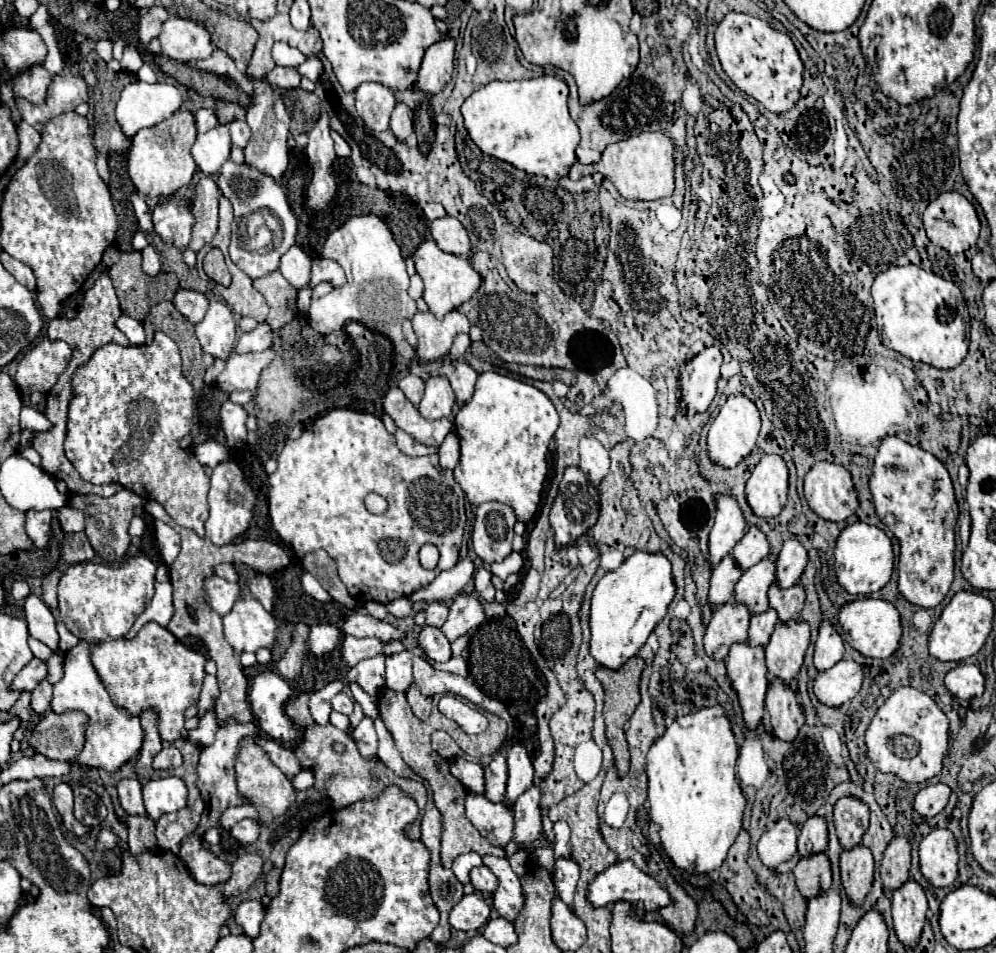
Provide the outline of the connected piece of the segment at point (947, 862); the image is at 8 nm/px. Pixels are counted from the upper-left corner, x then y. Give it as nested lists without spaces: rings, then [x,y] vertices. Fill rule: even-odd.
[[[932,829],[932,833],[922,839],[920,869],[934,887],[946,887],[956,881],[958,851],[950,829]]]

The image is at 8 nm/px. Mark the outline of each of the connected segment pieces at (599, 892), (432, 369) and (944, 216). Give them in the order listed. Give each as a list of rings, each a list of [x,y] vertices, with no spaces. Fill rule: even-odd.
[[[618,861],[614,865],[610,865],[606,871],[596,875],[596,879],[588,887],[588,901],[594,907],[604,907],[610,903],[628,901],[634,907],[636,915],[644,917],[648,911],[672,905],[672,895],[664,889],[664,885],[660,885],[660,881],[656,881],[656,877],[640,871],[632,861]]]
[[[442,357],[440,361],[430,361],[430,363],[412,361],[410,371],[414,375],[422,377],[422,379],[438,377],[438,375],[448,377],[448,381],[450,381],[450,385],[452,385],[452,389],[456,393],[458,405],[464,405],[472,397],[476,377],[478,377],[478,373],[468,365],[468,361],[464,361],[464,359],[448,359],[448,357]]]
[[[940,193],[924,211],[924,229],[934,245],[954,255],[976,245],[980,221],[964,195]]]

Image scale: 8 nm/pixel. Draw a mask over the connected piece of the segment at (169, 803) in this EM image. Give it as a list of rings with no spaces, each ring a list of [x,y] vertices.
[[[170,775],[164,779],[148,781],[142,787],[142,795],[144,795],[144,807],[148,817],[156,821],[164,813],[182,809],[188,799],[188,789],[178,775]]]

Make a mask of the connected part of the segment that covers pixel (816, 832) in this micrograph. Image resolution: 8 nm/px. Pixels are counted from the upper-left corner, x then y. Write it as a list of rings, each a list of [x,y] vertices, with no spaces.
[[[812,815],[804,825],[800,827],[800,837],[798,837],[798,855],[806,857],[816,851],[824,851],[828,847],[828,827],[826,819]]]

